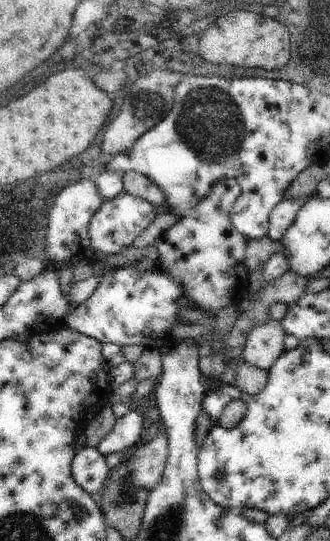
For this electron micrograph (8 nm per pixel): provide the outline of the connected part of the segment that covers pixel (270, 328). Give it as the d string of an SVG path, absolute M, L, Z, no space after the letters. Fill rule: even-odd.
M266 322L250 330L240 360L258 370L270 370L284 352L284 328L280 322Z

